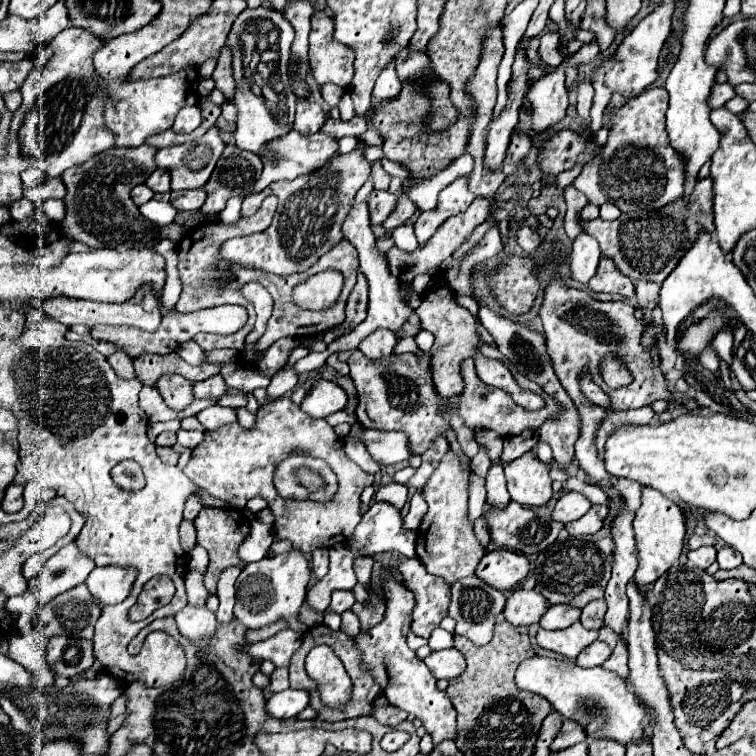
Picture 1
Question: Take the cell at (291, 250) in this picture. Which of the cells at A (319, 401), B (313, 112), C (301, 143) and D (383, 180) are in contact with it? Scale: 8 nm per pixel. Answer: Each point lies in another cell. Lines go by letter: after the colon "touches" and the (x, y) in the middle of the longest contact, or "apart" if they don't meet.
A: apart
B: apart
C: touches (297, 176)
D: touches (370, 171)

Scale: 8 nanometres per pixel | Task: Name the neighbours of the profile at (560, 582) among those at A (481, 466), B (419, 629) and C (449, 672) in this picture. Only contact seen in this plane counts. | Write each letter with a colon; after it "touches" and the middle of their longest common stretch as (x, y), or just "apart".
A: apart
B: apart
C: apart

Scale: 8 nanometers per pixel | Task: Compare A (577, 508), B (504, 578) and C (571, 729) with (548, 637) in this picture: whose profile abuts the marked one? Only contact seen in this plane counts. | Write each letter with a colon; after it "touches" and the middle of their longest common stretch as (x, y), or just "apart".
A: apart
B: apart
C: apart

